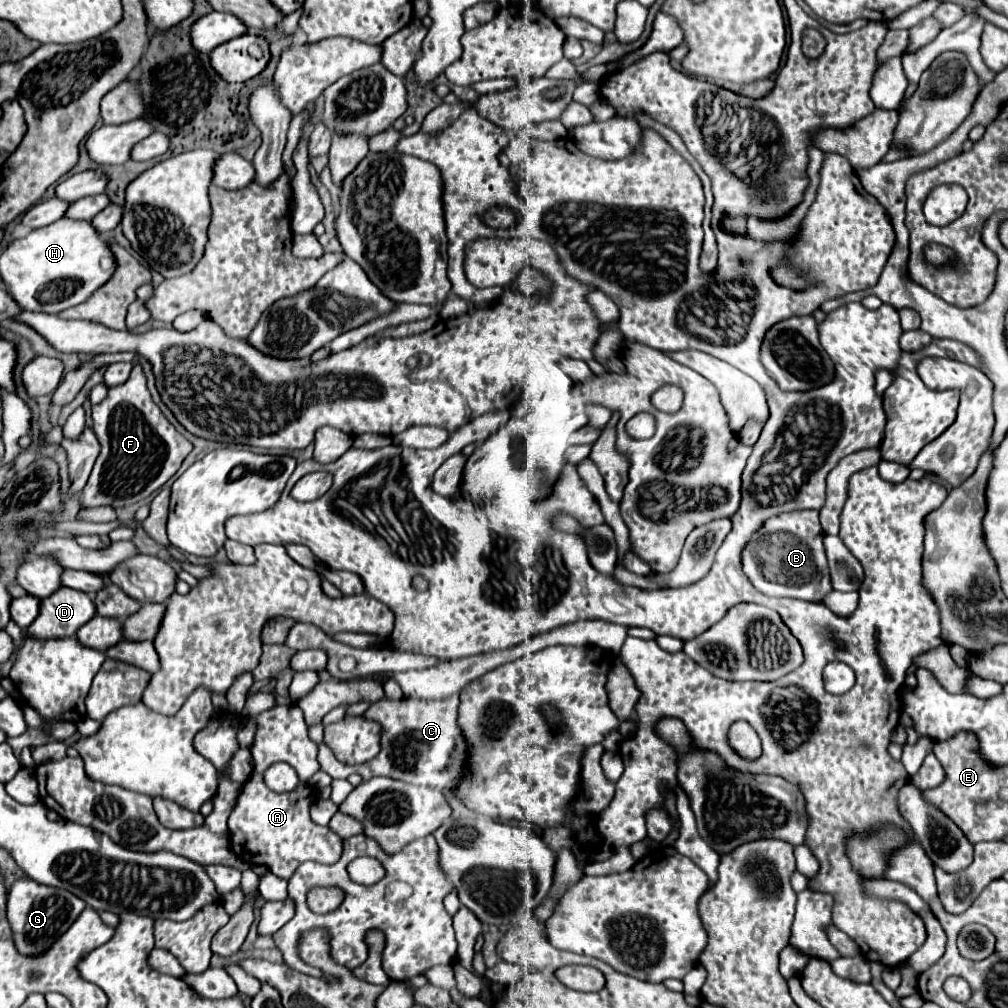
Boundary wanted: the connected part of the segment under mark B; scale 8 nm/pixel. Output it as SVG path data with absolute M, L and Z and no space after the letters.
M790 511L770 517L742 549L742 571L764 595L822 601L832 591L818 511Z

